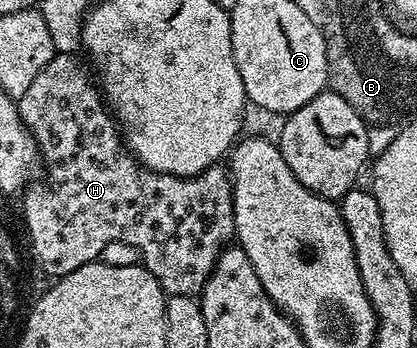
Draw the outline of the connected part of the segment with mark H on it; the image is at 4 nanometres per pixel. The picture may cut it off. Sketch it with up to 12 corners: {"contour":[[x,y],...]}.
{"contour":[[56,54],[18,99],[49,184],[23,193],[48,278],[140,251],[203,292],[232,181],[151,172],[101,89]]}

